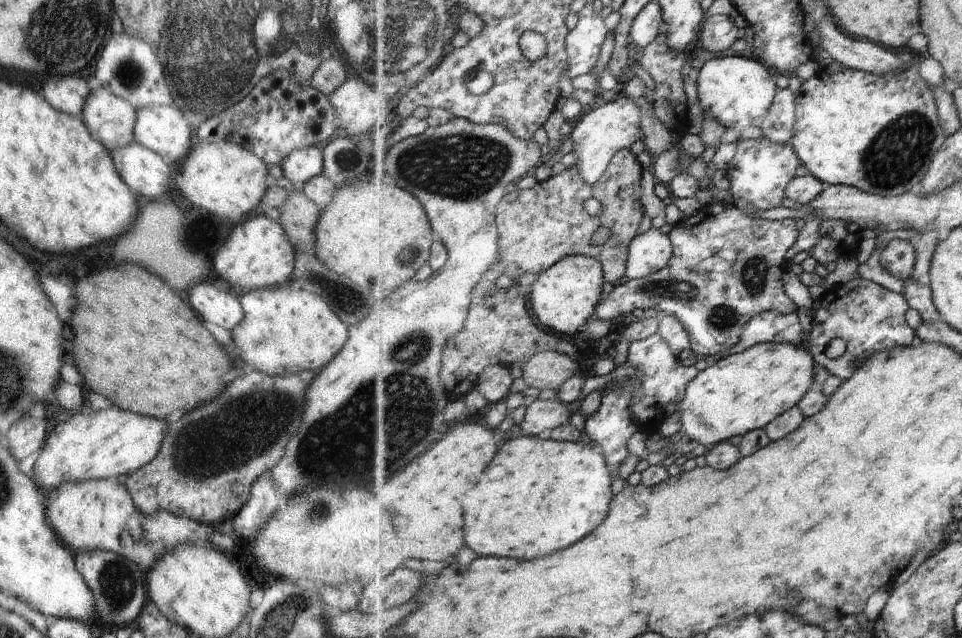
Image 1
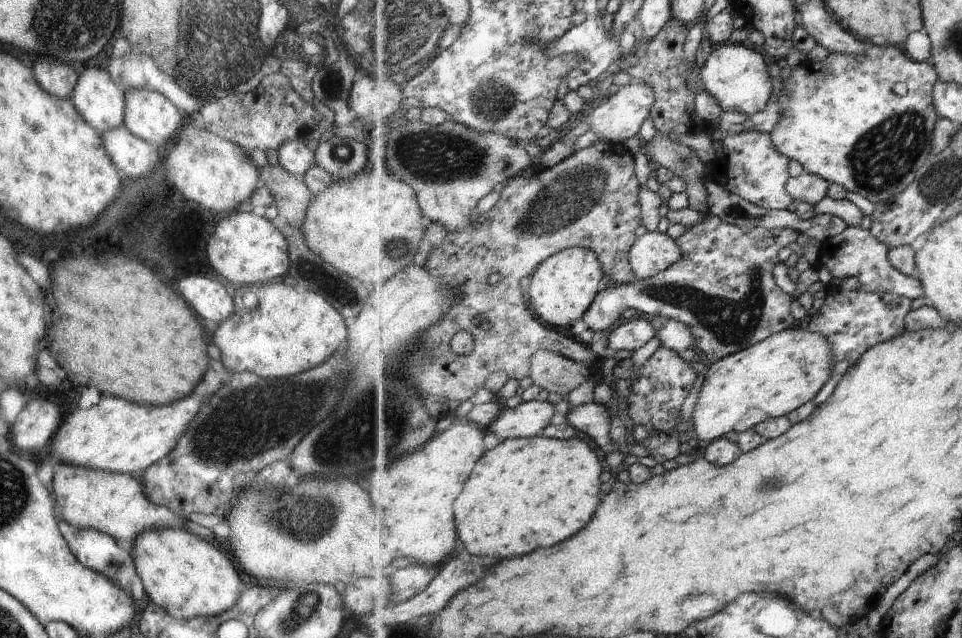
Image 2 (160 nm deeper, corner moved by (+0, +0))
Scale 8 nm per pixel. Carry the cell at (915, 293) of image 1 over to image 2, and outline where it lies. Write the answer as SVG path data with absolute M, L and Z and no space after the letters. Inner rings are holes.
M849 226L842 235L832 238L824 244L820 261L832 272L835 278L858 278L862 284L860 288L864 292L882 292L884 290L884 292L910 298L912 301L928 298L924 282L897 270L891 264L890 252L889 247L884 242L880 242L868 228Z

